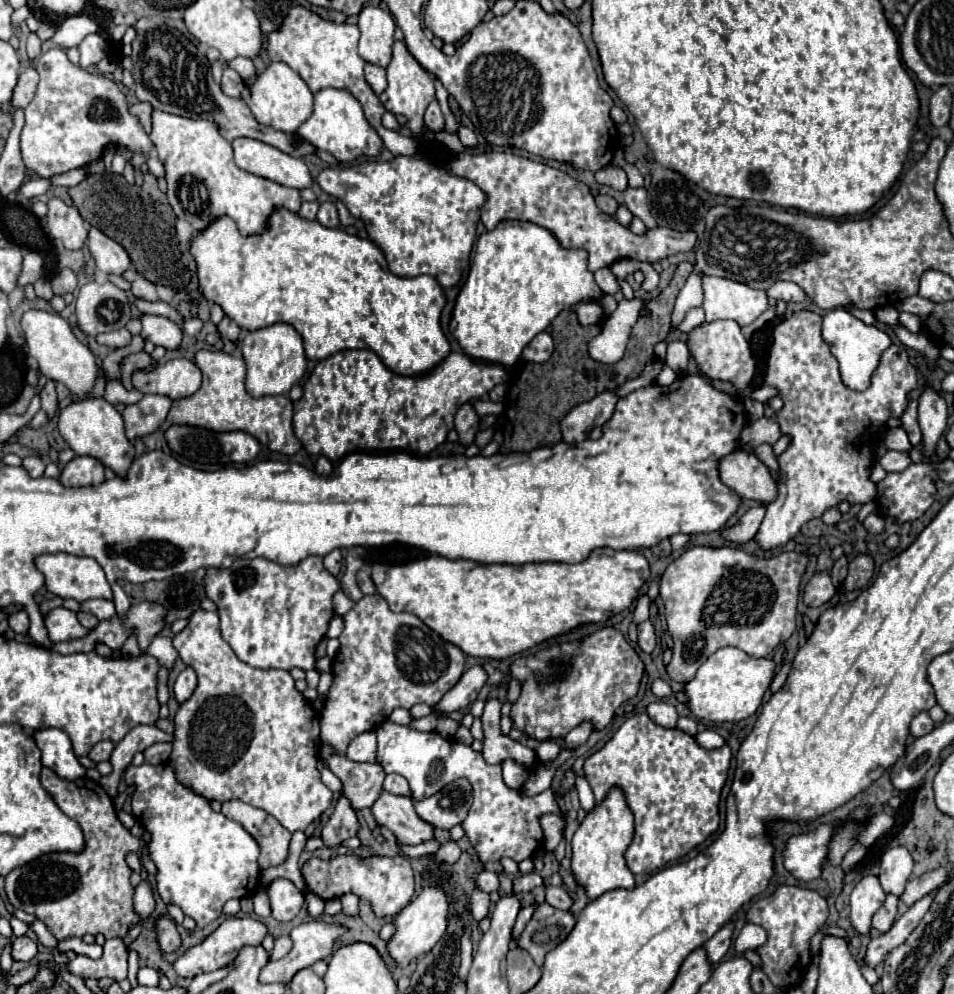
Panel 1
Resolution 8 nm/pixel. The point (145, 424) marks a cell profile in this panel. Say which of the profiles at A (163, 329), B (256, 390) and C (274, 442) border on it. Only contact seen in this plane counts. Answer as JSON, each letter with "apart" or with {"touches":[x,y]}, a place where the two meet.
{"A":"apart","B":"apart","C":{"touches":[167,414]}}

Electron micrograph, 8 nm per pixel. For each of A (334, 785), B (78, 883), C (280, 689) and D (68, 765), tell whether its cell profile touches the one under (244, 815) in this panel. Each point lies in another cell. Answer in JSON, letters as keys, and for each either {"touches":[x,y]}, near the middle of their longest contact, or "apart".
{"A":"apart","B":"apart","C":{"touches":[262,809]},"D":"apart"}

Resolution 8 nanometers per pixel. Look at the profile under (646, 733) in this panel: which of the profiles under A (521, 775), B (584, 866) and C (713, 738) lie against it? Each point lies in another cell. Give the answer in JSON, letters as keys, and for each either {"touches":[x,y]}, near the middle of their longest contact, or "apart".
{"A":"apart","B":{"touches":[633,822]},"C":{"touches":[705,747]}}

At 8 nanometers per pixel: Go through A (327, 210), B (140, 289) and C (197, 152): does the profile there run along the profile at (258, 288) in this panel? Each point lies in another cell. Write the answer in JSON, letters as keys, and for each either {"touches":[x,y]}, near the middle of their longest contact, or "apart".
{"A":{"touches":[325,225]},"B":"apart","C":{"touches":[238,230]}}

